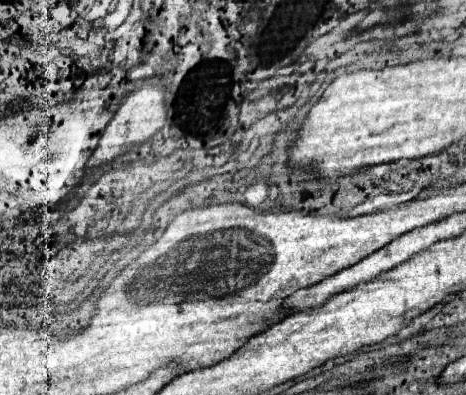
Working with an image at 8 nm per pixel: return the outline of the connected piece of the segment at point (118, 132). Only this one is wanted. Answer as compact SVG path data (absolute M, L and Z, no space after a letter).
M150 78L146 82L142 82L142 86L134 92L130 92L124 98L124 104L118 108L118 112L114 114L112 122L106 126L98 148L94 150L94 156L88 160L86 168L94 170L100 168L104 164L114 162L116 158L132 152L136 146L144 144L146 140L150 140L154 134L158 134L164 126L166 120L166 106L164 106L164 88L160 86L160 78Z

